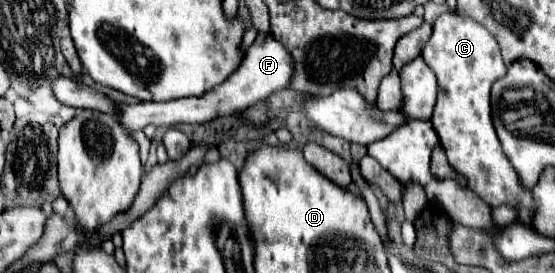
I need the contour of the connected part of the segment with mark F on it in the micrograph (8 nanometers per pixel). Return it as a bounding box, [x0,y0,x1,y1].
[120,32,294,134]

